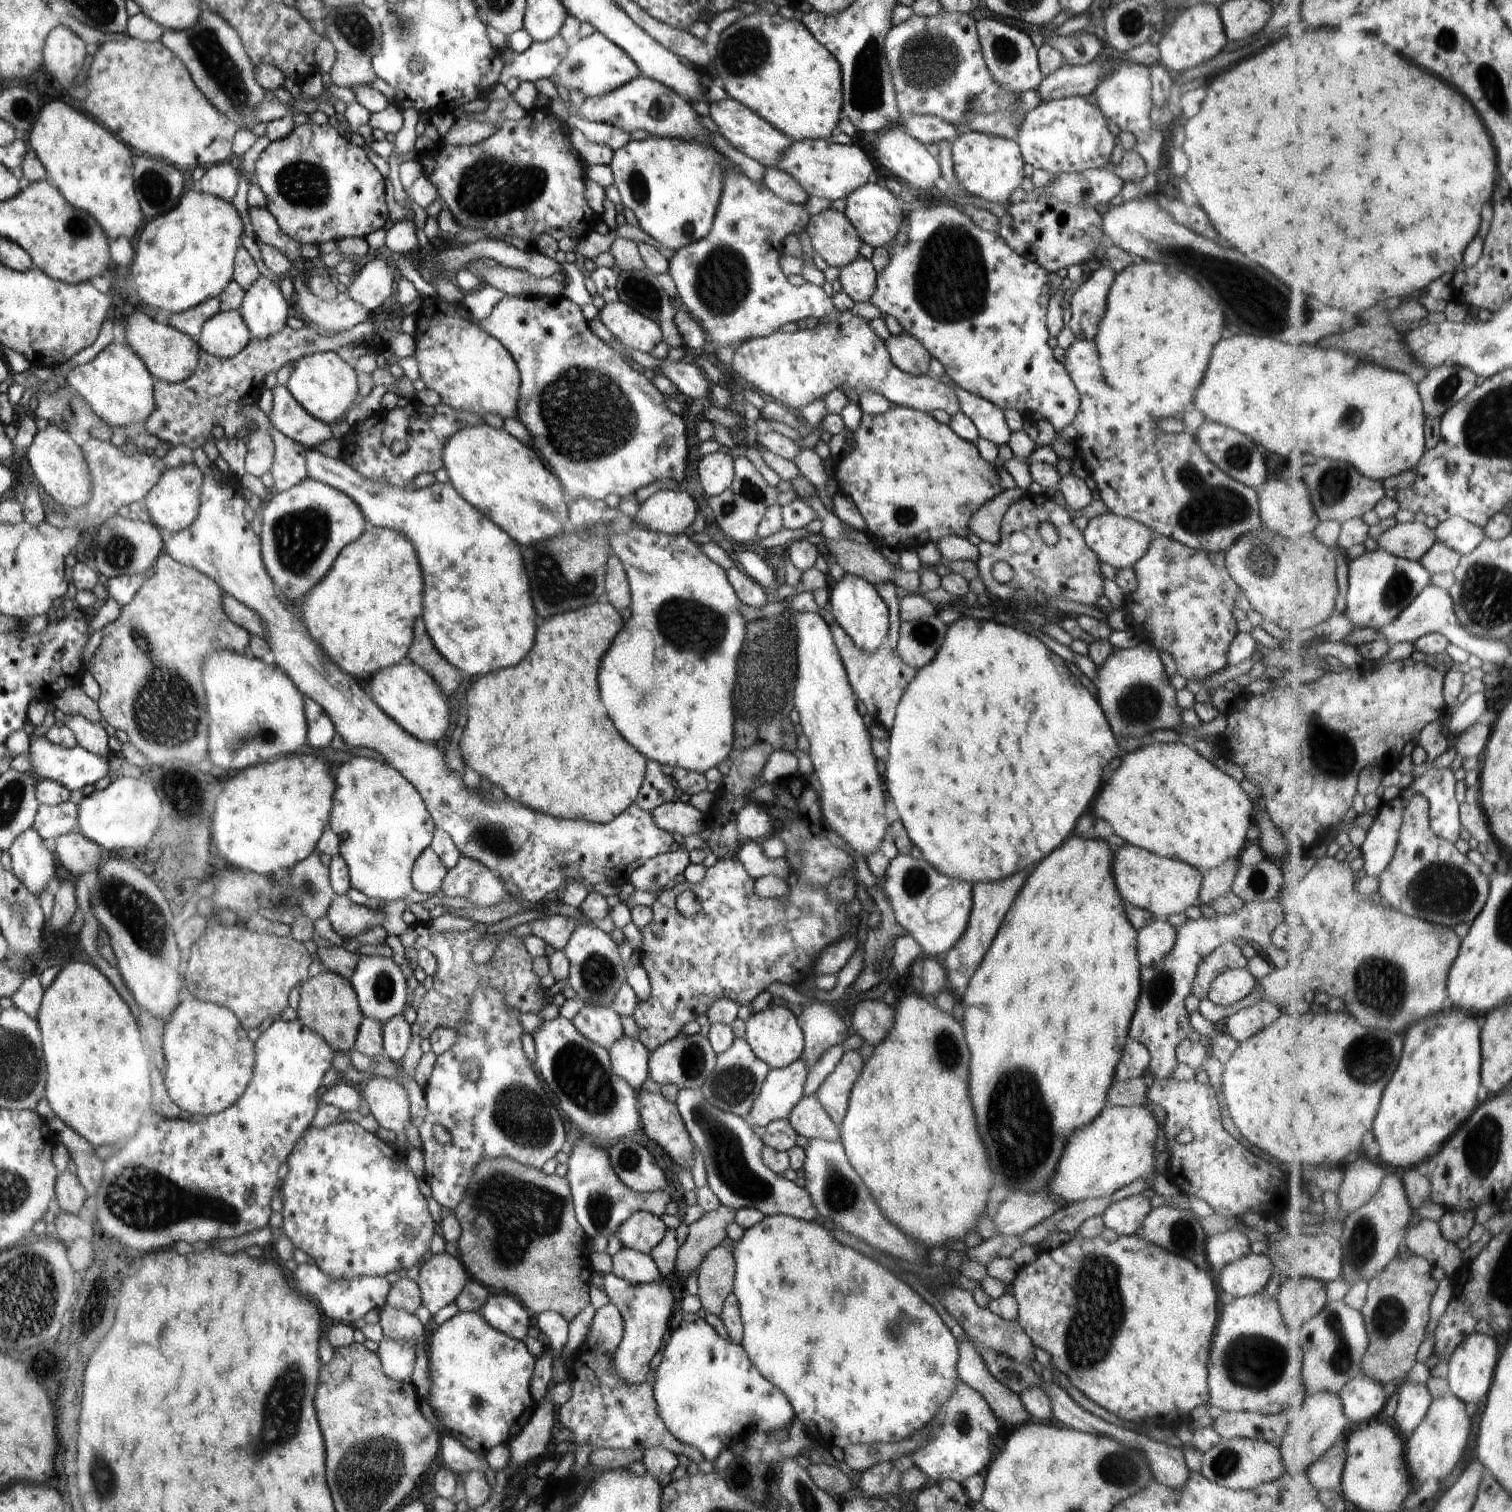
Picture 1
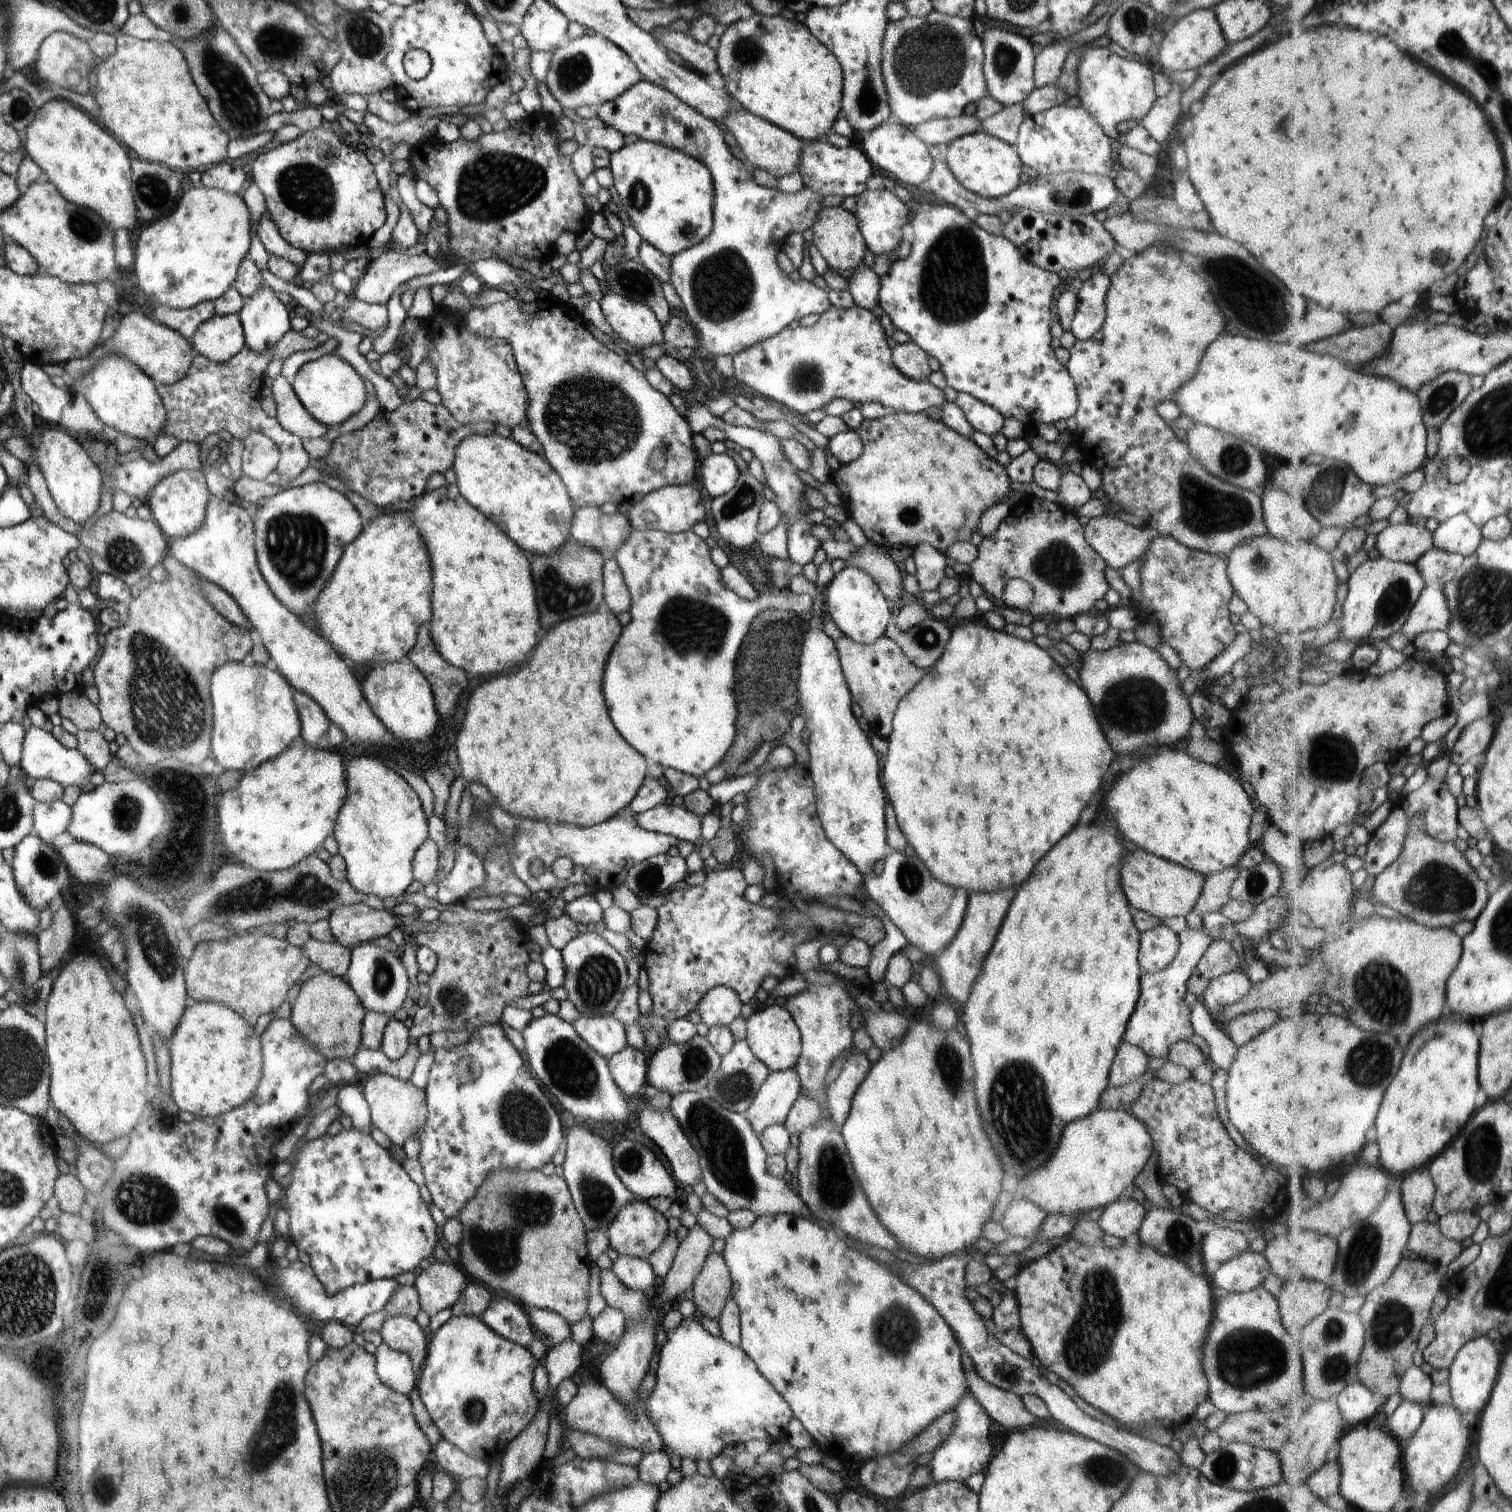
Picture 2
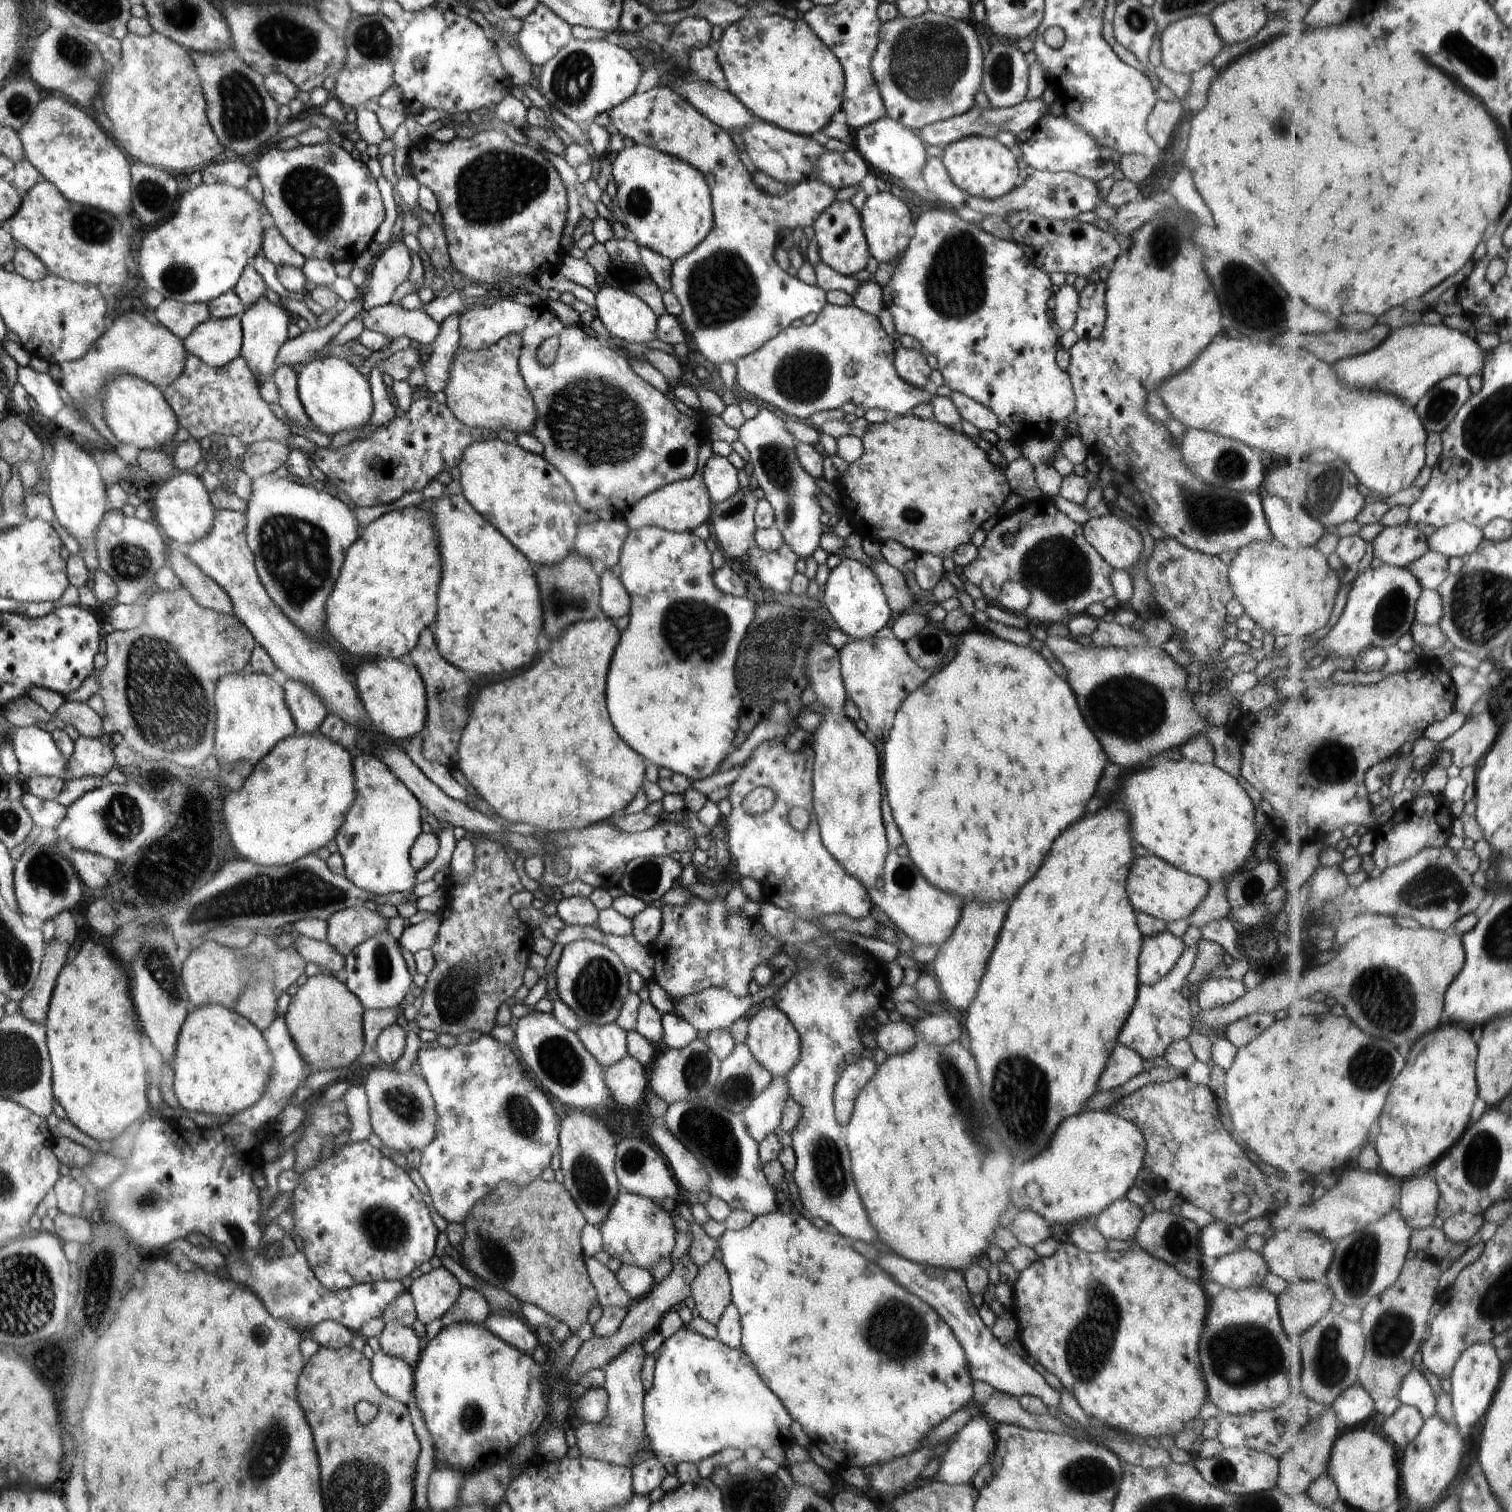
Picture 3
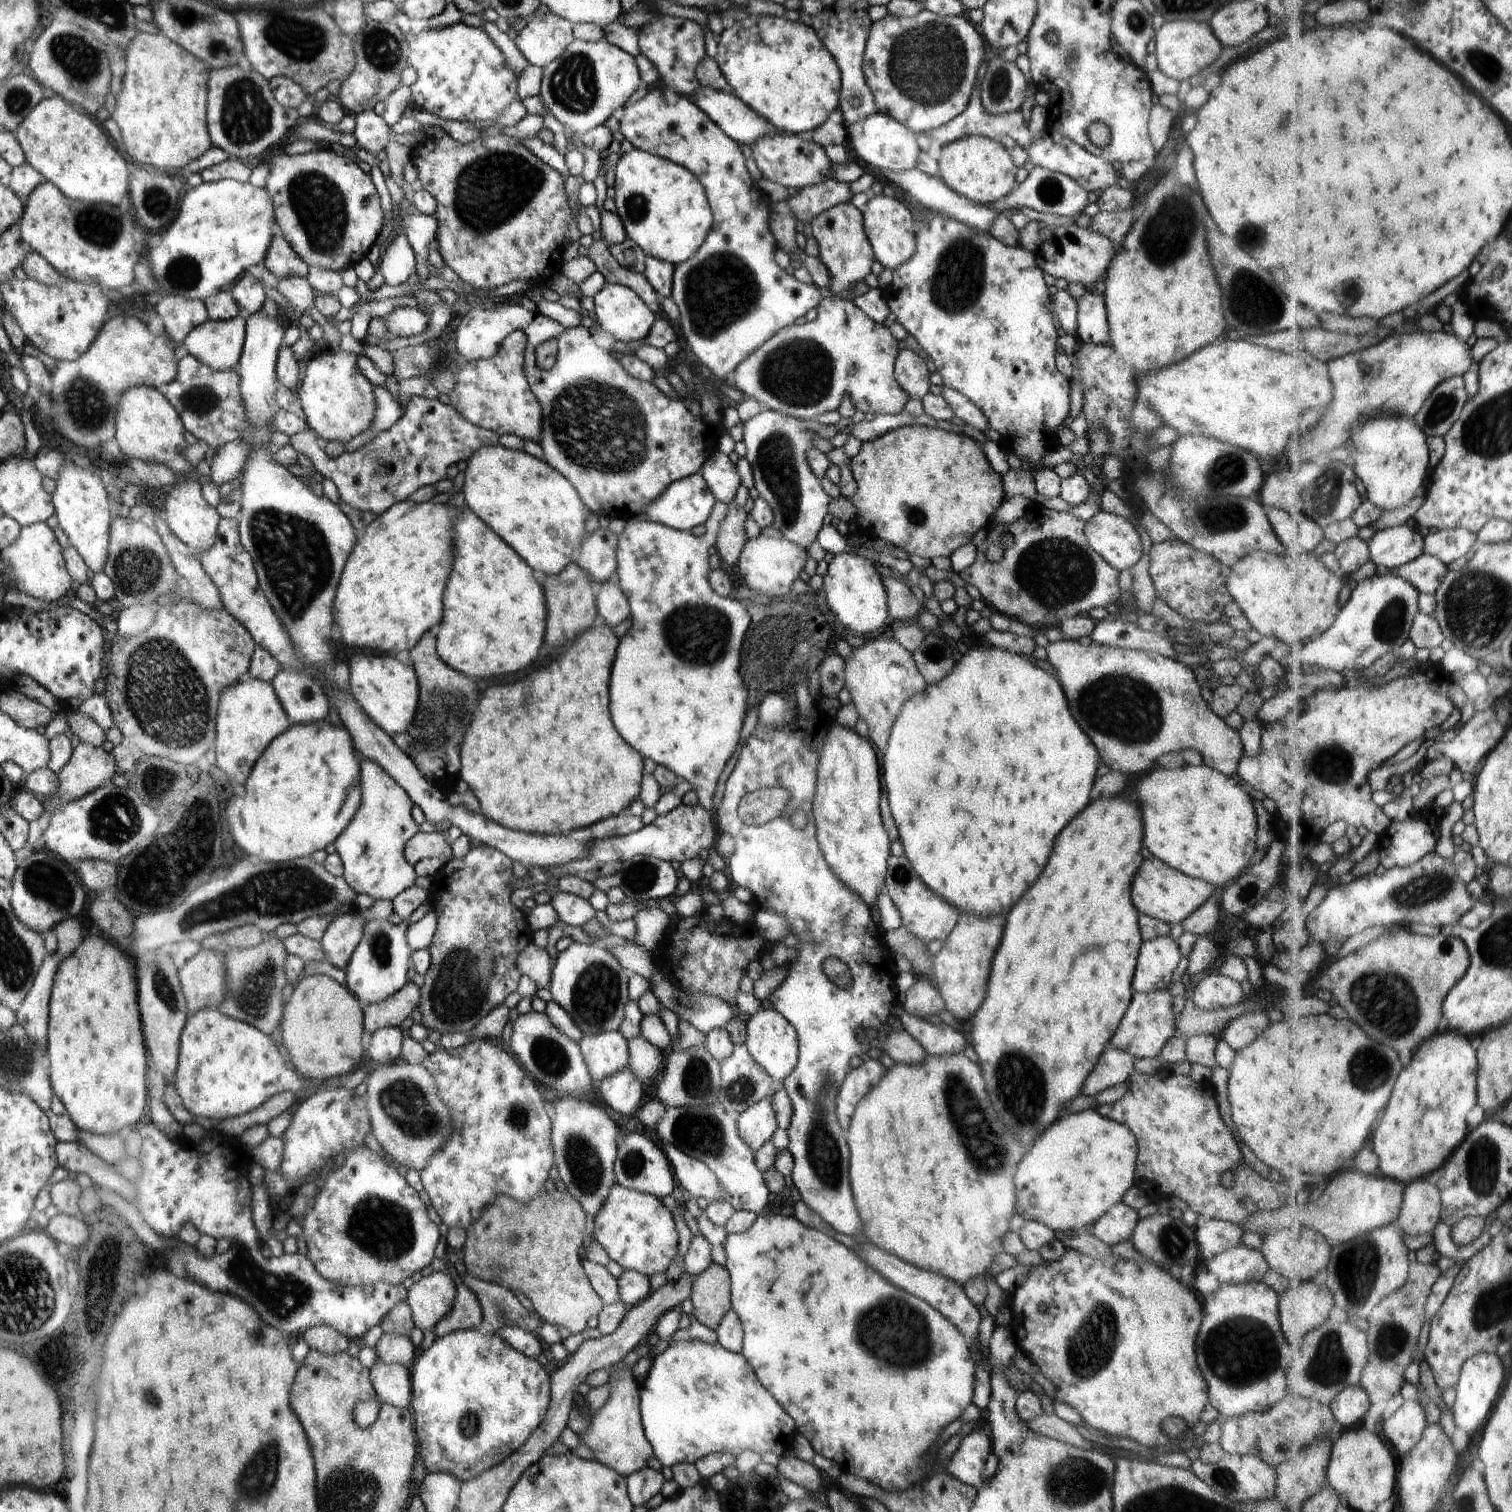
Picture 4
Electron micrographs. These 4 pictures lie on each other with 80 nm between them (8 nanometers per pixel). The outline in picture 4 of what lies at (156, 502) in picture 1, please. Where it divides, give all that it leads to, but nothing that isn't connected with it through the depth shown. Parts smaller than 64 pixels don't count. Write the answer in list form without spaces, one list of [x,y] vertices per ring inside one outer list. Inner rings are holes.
[[[186,480],[177,484],[168,492],[165,508],[162,511],[162,517],[170,530],[196,553],[207,551],[214,544],[217,526],[221,519],[216,509],[210,506],[203,497],[201,485],[202,483],[197,480]]]

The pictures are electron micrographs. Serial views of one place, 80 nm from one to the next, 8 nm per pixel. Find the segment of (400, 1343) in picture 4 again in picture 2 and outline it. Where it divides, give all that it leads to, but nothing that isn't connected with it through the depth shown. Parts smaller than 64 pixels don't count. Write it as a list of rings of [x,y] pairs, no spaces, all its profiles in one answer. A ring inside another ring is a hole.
[[[386,1315],[379,1332],[387,1348],[406,1353],[410,1357],[416,1374],[420,1374],[427,1348],[426,1336],[418,1323],[408,1317]]]

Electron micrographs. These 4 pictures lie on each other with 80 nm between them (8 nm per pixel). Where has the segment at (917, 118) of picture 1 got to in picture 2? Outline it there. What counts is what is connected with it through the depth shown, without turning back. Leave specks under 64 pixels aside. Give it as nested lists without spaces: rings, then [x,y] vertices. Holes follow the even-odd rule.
[[[972,110],[951,119],[930,119],[912,128],[927,145],[947,147],[957,138],[984,132]]]

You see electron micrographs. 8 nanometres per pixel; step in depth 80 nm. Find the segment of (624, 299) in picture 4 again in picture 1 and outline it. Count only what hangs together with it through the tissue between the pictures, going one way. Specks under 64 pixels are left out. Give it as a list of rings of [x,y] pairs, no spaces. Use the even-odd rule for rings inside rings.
[[[618,299],[606,303],[600,311],[600,321],[620,338],[626,347],[650,354],[663,340],[663,332],[654,319]]]

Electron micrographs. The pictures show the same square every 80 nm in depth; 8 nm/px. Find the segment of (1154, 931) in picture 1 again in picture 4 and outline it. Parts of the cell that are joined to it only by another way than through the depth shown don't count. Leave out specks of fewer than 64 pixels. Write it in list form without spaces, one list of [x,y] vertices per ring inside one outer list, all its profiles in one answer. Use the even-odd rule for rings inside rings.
[[[1170,936],[1144,941],[1139,948],[1136,974],[1132,982],[1134,994],[1166,989],[1182,957],[1178,942]]]

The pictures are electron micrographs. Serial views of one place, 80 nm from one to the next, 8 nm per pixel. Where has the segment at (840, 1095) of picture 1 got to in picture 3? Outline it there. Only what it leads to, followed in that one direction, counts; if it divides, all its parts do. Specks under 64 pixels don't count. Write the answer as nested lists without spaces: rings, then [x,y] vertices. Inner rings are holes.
[[[865,1058],[847,1065],[836,1081],[833,1096],[835,1117],[843,1128],[850,1122],[856,1097],[877,1071],[876,1062]]]

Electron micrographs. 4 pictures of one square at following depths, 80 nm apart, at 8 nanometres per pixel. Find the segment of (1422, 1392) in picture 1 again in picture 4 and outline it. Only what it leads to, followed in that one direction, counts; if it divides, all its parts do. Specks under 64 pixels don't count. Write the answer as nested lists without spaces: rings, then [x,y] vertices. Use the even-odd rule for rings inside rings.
[[[1407,1400],[1385,1421],[1384,1429],[1398,1455],[1404,1459],[1420,1444],[1428,1425],[1426,1410],[1419,1400]]]

